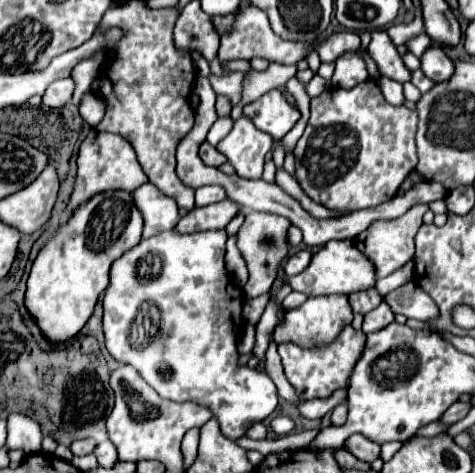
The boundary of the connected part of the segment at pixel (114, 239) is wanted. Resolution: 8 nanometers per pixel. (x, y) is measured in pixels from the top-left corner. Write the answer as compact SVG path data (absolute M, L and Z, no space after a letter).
M107 190L95 194L95 198L89 198L83 206L77 206L69 220L59 226L57 234L39 250L27 280L25 304L31 316L37 318L41 332L51 342L65 342L85 326L85 322L93 314L93 306L97 304L99 294L109 286L109 268L113 260L117 260L123 252L131 250L141 240L141 232L143 216L139 214L139 208L133 204L131 194L125 190Z

